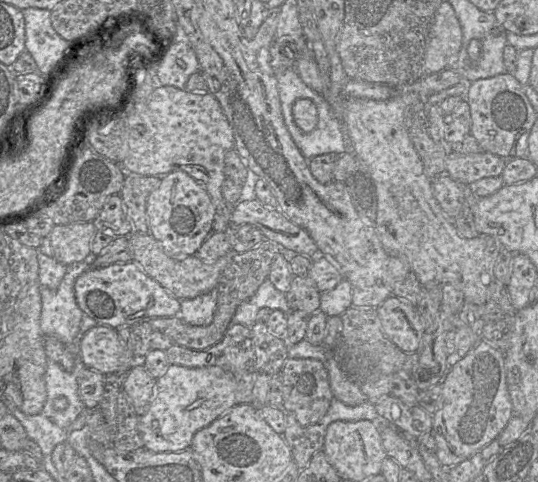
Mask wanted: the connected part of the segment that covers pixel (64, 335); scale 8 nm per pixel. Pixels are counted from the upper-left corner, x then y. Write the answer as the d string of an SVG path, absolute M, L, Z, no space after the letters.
M89 255L82 262L66 266L65 276L56 289L41 286L41 330L44 336L52 336L70 346L77 336L83 312L79 308L74 292L75 280L85 271L96 255Z

